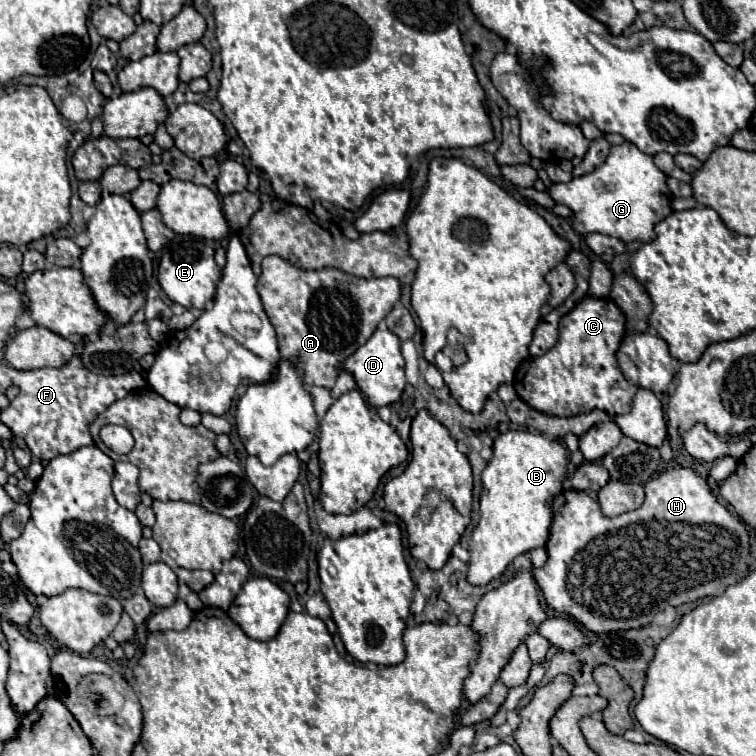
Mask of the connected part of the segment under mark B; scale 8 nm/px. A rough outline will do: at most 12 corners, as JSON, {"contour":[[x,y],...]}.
{"contour":[[508,430],[482,472],[468,582],[544,546],[568,451]]}

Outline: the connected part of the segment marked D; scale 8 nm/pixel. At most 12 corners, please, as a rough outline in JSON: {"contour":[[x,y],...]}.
{"contour":[[376,330],[348,356],[374,408],[400,400],[406,386],[400,340]]}

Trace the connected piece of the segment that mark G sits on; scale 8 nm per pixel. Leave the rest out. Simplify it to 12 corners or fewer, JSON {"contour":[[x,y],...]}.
{"contour":[[630,142],[552,184],[572,226],[652,242],[672,212],[666,174]]}

